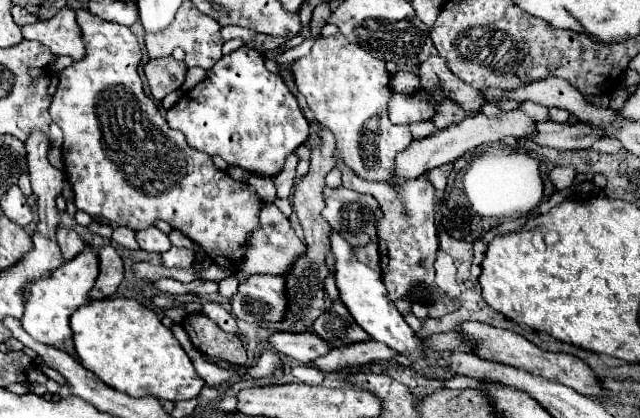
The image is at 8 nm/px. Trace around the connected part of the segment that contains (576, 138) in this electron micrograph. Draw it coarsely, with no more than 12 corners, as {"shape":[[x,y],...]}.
{"shape":[[545,121],[519,137],[541,147],[589,149],[601,131],[589,125]]}

